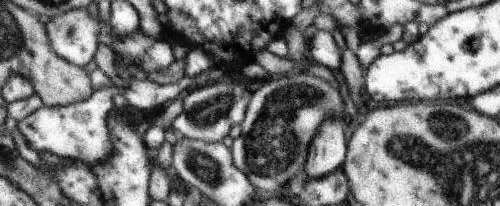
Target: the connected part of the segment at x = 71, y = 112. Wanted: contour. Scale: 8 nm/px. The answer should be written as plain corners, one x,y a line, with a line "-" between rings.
114,84
106,85
102,89
96,89
92,99
84,103
56,107
44,106
19,122
19,129
30,147
37,152
48,151
64,159
86,161
93,166
100,165
114,153
114,141
112,141
108,119
116,106
114,104
116,94

